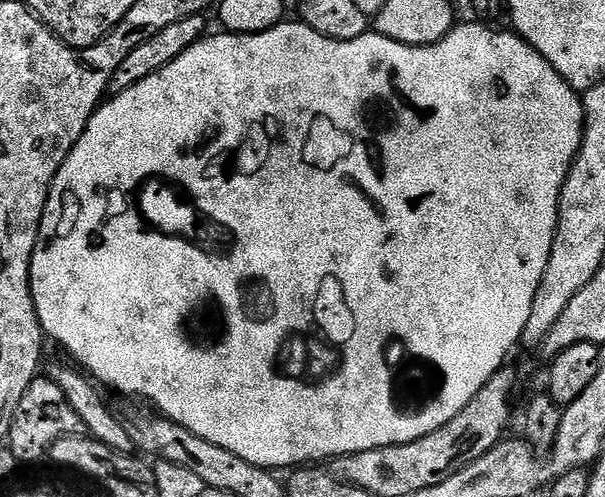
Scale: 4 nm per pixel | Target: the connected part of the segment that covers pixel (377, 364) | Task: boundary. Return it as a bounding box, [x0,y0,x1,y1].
[31,22,585,470]

